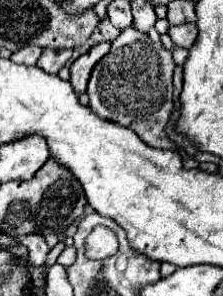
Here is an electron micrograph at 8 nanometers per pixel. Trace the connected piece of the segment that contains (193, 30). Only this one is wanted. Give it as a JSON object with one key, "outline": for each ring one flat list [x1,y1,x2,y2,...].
{"outline":[[193,23,171,27,169,29,169,37,175,41,175,45,179,45,183,49,191,49,193,43,197,41,197,27]]}

